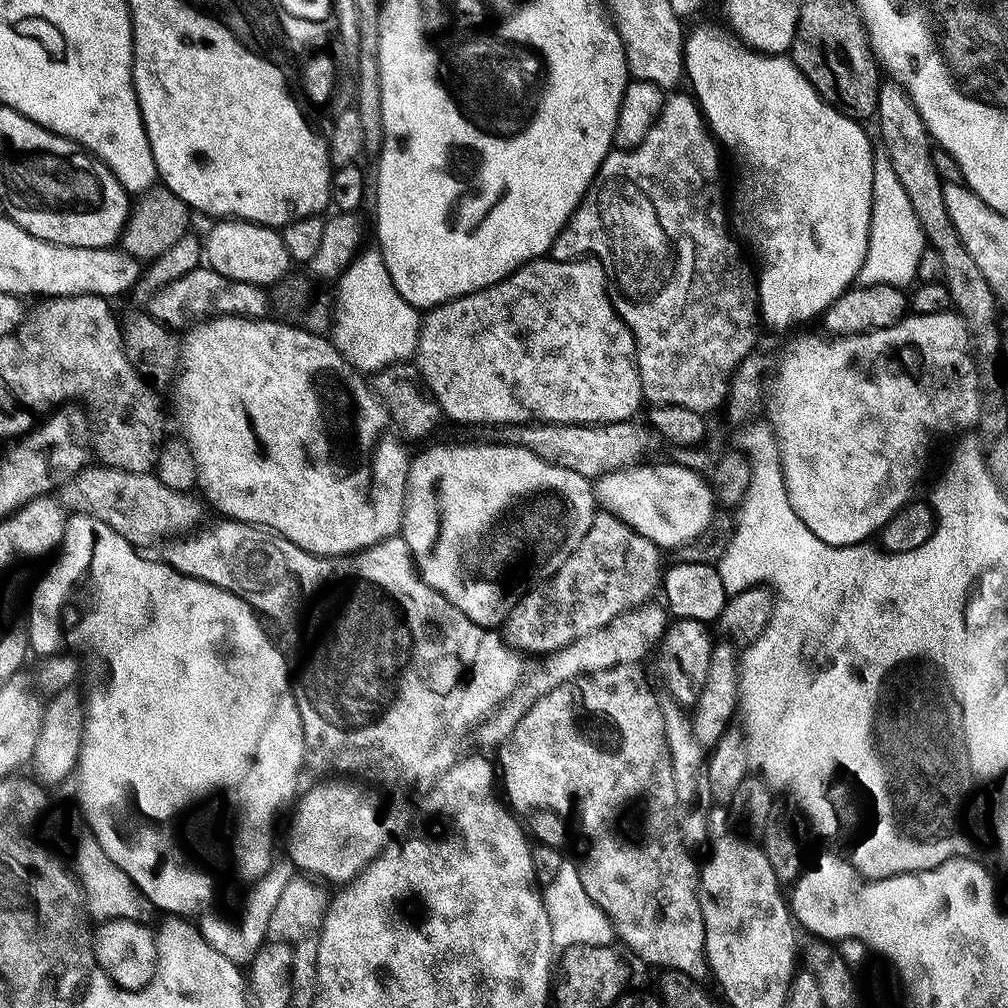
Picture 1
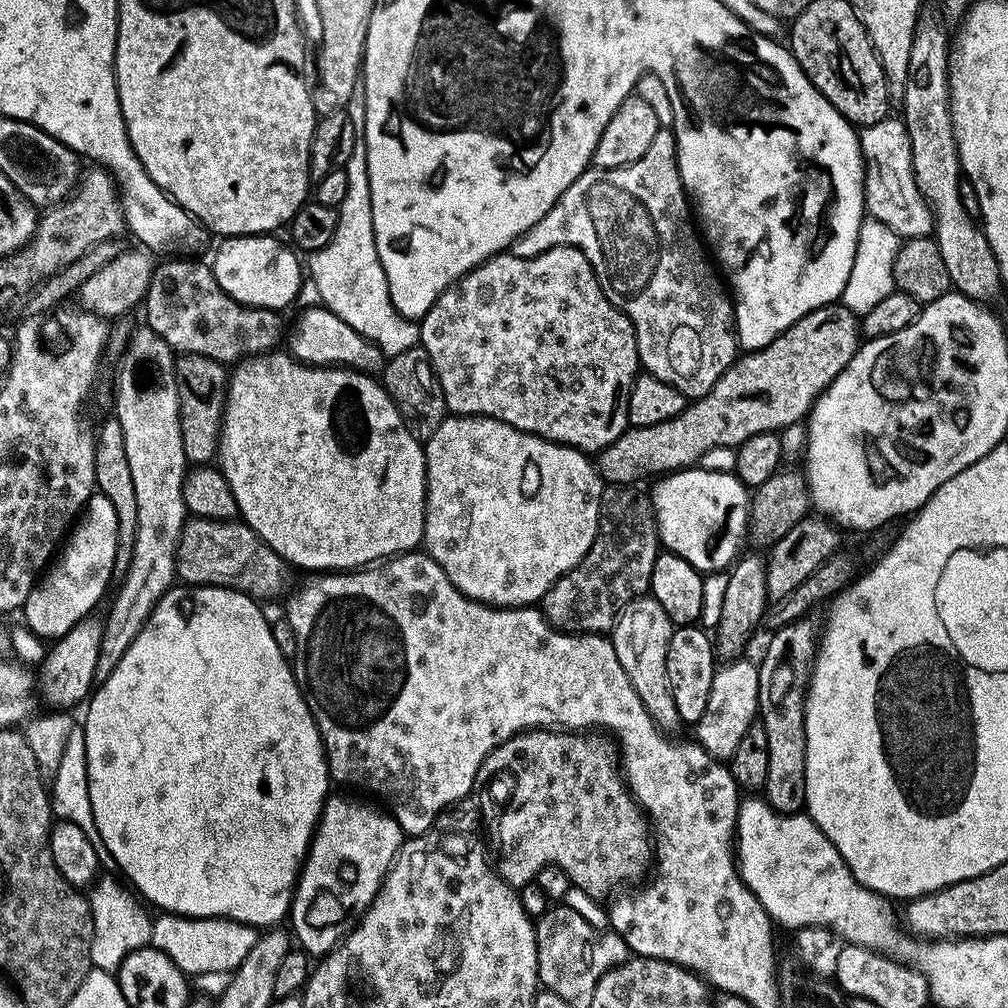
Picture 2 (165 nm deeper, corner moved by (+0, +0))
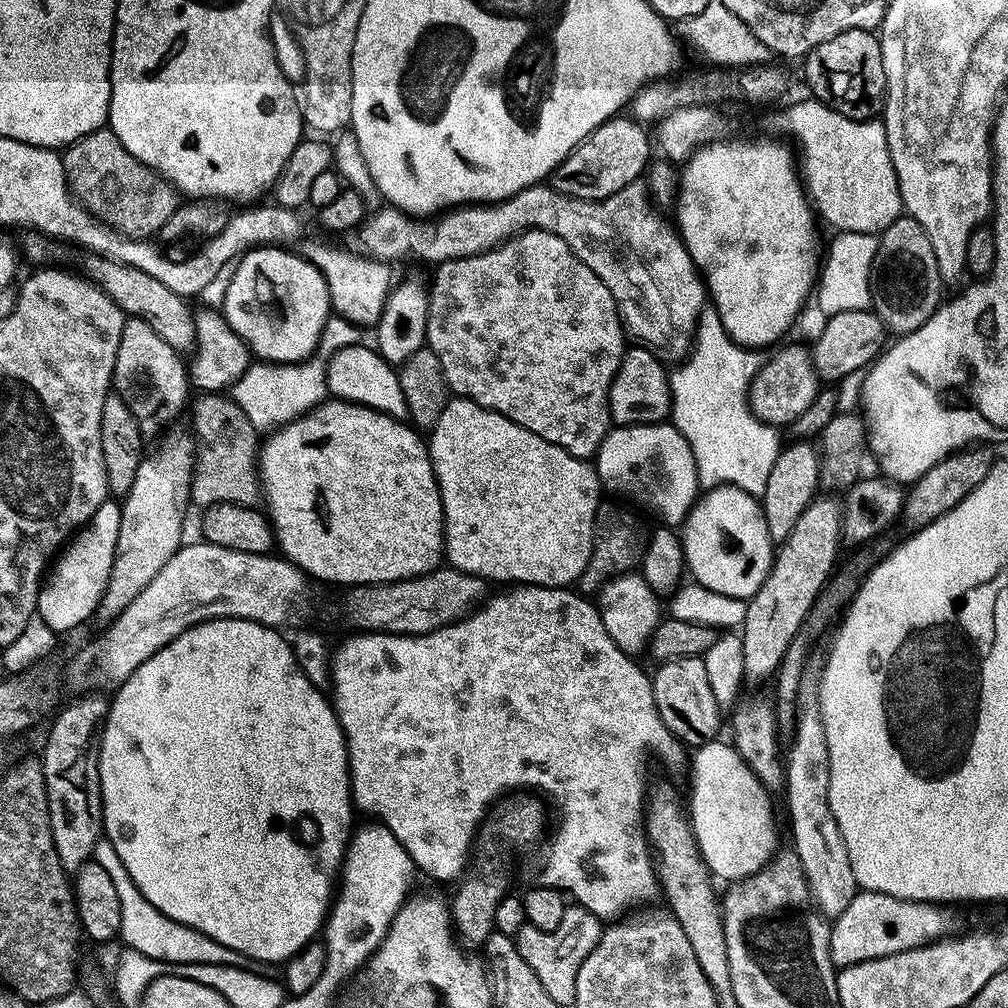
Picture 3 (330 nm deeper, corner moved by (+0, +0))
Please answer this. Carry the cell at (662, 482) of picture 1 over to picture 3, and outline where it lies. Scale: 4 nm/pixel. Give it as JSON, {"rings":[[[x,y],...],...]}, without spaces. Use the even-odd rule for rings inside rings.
{"rings":[[[724,484],[721,488],[709,488],[697,499],[682,525],[682,539],[684,563],[691,579],[718,594],[749,601],[754,594],[758,594],[758,590],[772,570],[774,542],[766,526],[761,501],[746,494],[746,490],[738,490],[729,484]]]}

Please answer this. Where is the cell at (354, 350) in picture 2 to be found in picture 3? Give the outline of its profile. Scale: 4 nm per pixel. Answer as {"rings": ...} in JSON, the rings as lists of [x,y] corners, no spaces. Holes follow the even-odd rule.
{"rings":[[[357,342],[343,347],[329,357],[326,372],[328,392],[335,398],[349,403],[366,405],[376,412],[385,413],[396,419],[405,419],[408,414],[406,400],[402,395],[400,378],[393,365],[386,363],[373,347]]]}

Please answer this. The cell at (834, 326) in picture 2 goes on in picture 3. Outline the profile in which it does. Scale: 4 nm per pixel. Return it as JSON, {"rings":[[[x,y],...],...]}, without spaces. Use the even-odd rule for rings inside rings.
{"rings":[[[792,344],[784,348],[772,361],[761,363],[752,385],[748,387],[748,405],[763,424],[791,426],[814,402],[822,381],[812,365],[812,353],[807,347]]]}

